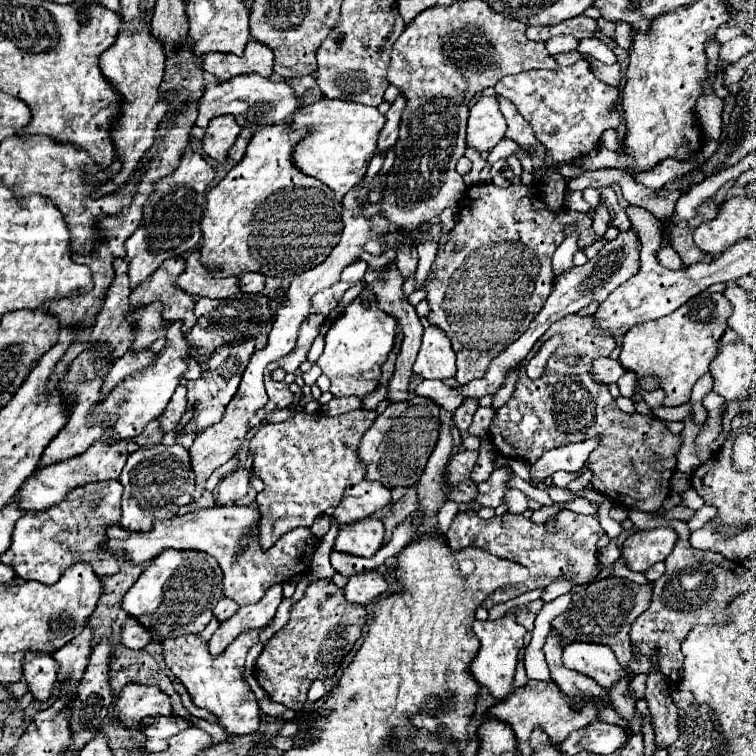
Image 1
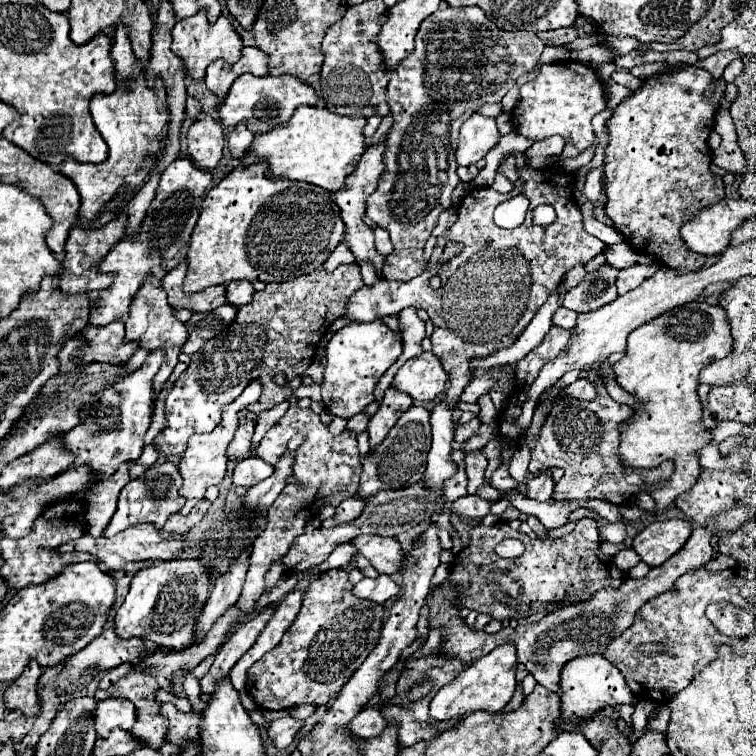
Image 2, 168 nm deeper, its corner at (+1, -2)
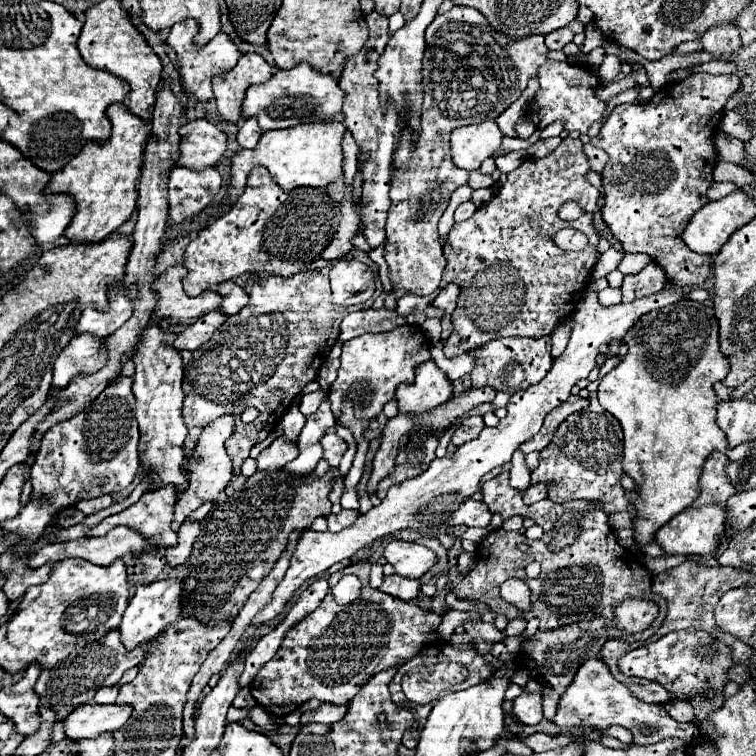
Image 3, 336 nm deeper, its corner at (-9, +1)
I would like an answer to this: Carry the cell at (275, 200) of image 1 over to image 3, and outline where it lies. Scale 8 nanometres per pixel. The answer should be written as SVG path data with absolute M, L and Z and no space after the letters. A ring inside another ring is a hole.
M257 167L249 175L245 191L243 195L239 195L237 203L233 203L227 211L213 217L187 245L185 267L189 269L189 273L183 279L183 289L189 297L195 297L243 273L291 277L299 271L307 271L311 269L313 261L321 257L323 249L333 241L339 221L341 221L341 205L333 201L325 189L299 187L299 189L291 189L289 193L283 193L283 189L279 189L279 185L271 181L267 169L263 171L261 167Z

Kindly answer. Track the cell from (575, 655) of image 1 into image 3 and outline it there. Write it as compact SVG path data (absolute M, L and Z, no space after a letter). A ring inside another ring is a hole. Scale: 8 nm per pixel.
M599 657L585 661L579 667L573 683L567 687L567 691L559 699L559 707L557 707L557 715L553 717L553 723L557 723L559 727L589 725L589 727L597 727L597 729L607 729L609 725L623 725L625 729L629 729L633 733L633 741L637 745L657 743L667 737L679 737L679 739L691 743L699 735L699 729L695 723L679 723L679 721L671 719L663 705L645 703L645 701L635 699L635 695L631 695L631 691L613 677L613 673L607 669L607 665L603 665L603 661ZM641 725L657 727L657 731L653 731L651 735L645 735L641 731Z

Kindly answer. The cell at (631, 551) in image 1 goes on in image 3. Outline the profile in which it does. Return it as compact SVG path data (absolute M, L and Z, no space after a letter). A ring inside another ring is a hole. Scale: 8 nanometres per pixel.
M705 505L699 509L687 507L655 533L655 543L663 549L665 555L707 555L717 549L719 537L723 535L723 527L725 527L723 507L719 505Z

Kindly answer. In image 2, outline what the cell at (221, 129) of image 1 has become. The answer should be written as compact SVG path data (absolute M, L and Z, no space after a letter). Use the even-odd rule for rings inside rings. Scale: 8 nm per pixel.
M199 114L187 132L189 160L203 170L213 170L221 160L225 136L221 124L207 114Z

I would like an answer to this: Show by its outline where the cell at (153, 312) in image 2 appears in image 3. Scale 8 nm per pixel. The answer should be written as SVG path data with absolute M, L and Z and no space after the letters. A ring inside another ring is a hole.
M157 323L147 325L139 341L135 345L133 363L135 363L135 375L133 375L133 395L137 399L137 411L135 419L139 423L141 441L139 441L139 453L141 453L141 465L147 471L153 471L153 483L151 487L163 487L163 485L175 485L177 489L187 487L187 479L183 477L183 441L187 437L187 427L181 417L183 407L183 359L179 349L173 347L177 333L169 333Z

